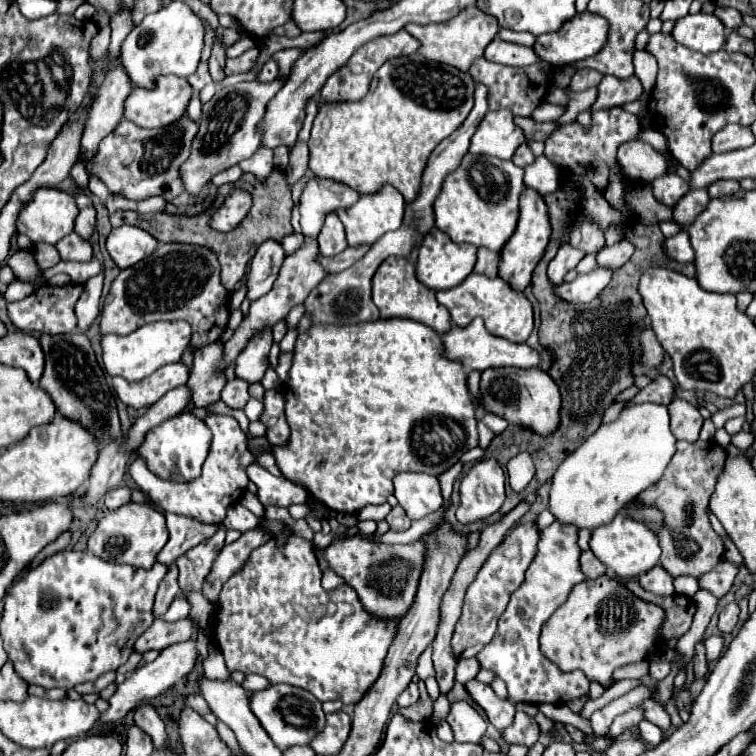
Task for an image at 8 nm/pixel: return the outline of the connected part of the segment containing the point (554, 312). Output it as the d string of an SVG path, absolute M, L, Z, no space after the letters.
M564 182L562 188L558 188L556 192L544 196L544 202L546 202L548 212L550 212L550 222L552 222L552 238L550 238L550 244L548 244L548 250L544 254L542 262L536 266L534 276L532 276L532 294L540 302L540 320L542 320L542 324L540 324L540 344L548 346L556 356L556 362L550 370L550 376L556 380L558 388L562 390L562 410L560 410L562 422L560 422L560 428L550 436L538 436L532 430L526 430L526 428L520 428L520 426L508 426L502 434L496 434L492 438L490 446L486 448L486 456L496 458L500 462L500 466L506 468L506 462L512 456L516 456L520 452L528 452L534 460L536 476L532 478L526 492L522 492L522 494L514 492L506 484L506 502L504 502L504 506L498 514L488 518L486 524L492 524L492 520L502 518L526 494L536 492L538 486L548 482L552 478L552 474L556 472L556 468L562 464L562 460L568 454L572 454L600 426L602 412L612 404L614 396L632 386L634 378L632 378L632 372L630 372L630 348L628 348L624 330L628 328L628 324L642 322L642 318L646 316L646 308L644 308L642 298L638 294L640 274L646 268L654 268L654 266L668 266L668 268L674 268L678 272L690 270L692 276L696 272L694 264L680 264L680 262L666 256L664 246L662 246L666 238L660 232L658 224L646 226L646 224L636 222L636 224L632 224L624 230L626 240L632 242L636 250L624 266L614 270L612 282L600 292L600 296L594 302L584 304L584 306L572 306L568 302L560 302L554 294L556 286L550 284L550 280L546 276L546 266L554 258L556 250L560 248L558 240L562 236L564 226L574 218L578 196L580 194L578 194L578 190L572 182Z

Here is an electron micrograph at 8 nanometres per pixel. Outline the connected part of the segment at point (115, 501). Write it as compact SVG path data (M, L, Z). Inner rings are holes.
M126 486L110 490L110 492L106 494L106 498L104 498L104 504L106 504L108 510L116 510L116 508L120 508L120 506L126 504L126 502L130 502L130 490L128 490Z

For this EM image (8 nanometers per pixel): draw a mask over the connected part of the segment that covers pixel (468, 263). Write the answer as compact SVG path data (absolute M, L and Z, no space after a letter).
M432 228L420 246L420 254L418 254L418 262L416 262L416 278L432 288L432 290L448 290L458 286L460 282L464 282L464 278L468 278L468 274L472 274L474 264L476 264L476 248L472 244L456 244L448 238L448 234Z

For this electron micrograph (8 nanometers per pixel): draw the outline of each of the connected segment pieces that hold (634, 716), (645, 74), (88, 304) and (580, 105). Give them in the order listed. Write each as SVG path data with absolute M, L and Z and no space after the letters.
M634 707L615 718L610 726L608 735L614 738L626 729L637 726L642 719L644 719L642 709L640 707Z
M638 50L638 52L634 52L634 68L636 68L636 76L642 80L644 92L650 94L650 90L654 88L654 82L656 82L656 72L658 72L656 58L652 58L652 54L648 54L648 50Z
M102 272L84 282L82 296L80 296L78 304L76 304L76 316L78 316L78 328L80 330L86 330L94 322L94 318L100 314L102 282L104 282L104 274Z
M590 88L590 90L584 90L584 92L568 92L568 106L566 106L566 112L556 120L556 124L568 124L572 120L576 120L578 112L582 110L588 110L594 100L596 100L596 88Z

